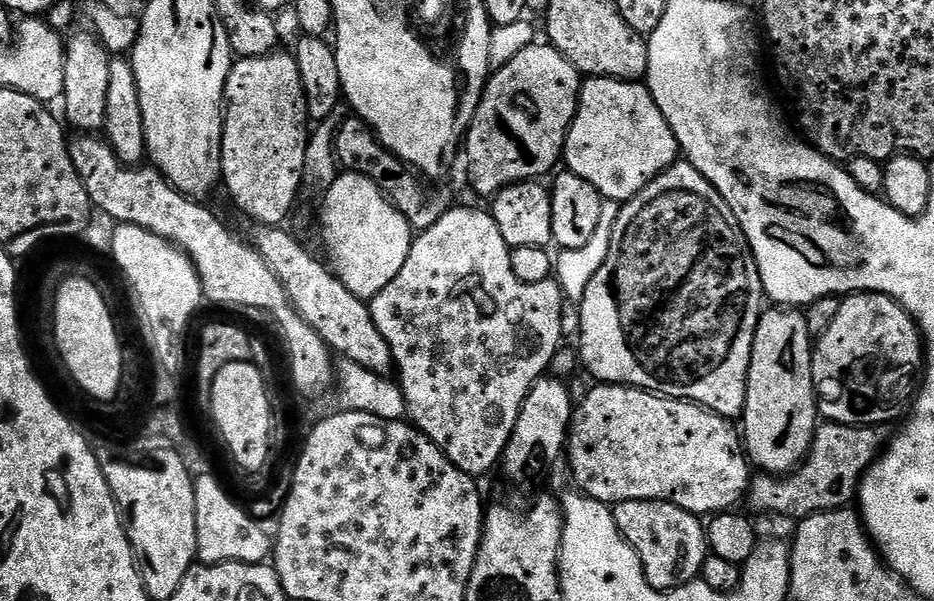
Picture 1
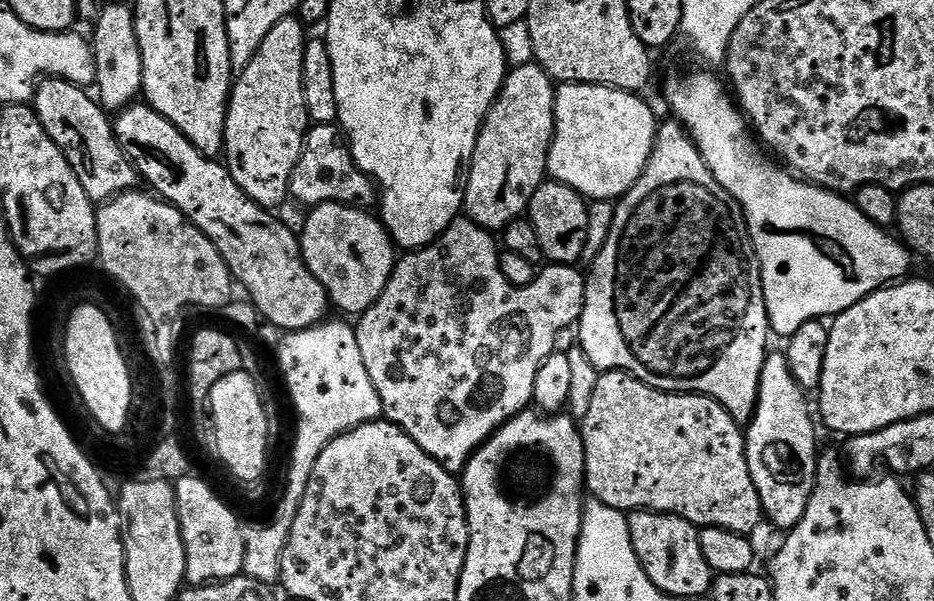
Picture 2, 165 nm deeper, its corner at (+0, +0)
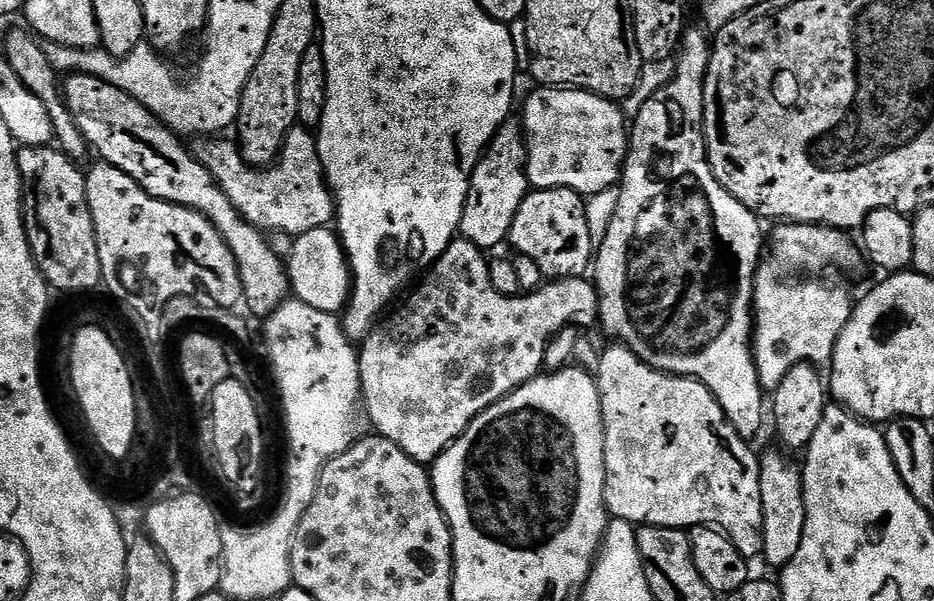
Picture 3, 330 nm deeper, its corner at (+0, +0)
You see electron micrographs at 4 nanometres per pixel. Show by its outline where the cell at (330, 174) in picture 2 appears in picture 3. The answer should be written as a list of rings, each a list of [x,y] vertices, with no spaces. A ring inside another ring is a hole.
[[[303,126],[291,128],[286,134],[284,145],[280,151],[278,162],[266,168],[253,168],[244,161],[239,147],[224,138],[208,138],[200,149],[195,149],[194,155],[197,160],[210,170],[214,182],[224,191],[226,198],[240,211],[240,218],[259,228],[265,234],[281,232],[287,238],[295,238],[306,234],[315,228],[323,228],[331,225],[334,220],[334,201],[332,191],[328,188],[328,182],[324,179],[324,167],[318,154],[316,137],[309,129]]]

